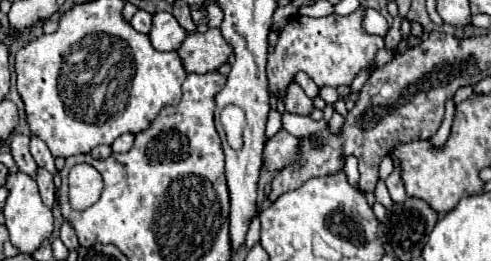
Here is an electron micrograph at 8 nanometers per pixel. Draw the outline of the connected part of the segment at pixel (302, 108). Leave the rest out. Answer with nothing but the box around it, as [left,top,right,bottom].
[284,83,314,115]

